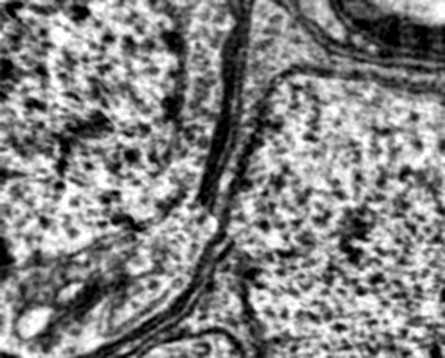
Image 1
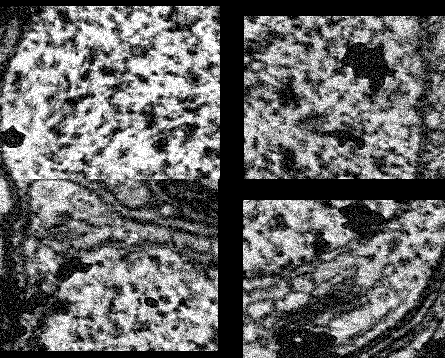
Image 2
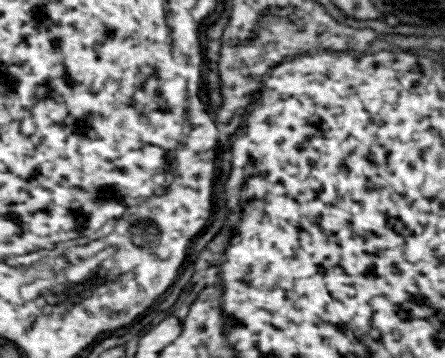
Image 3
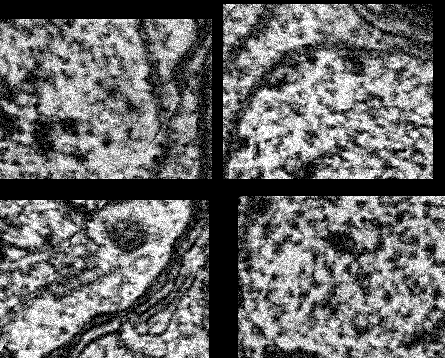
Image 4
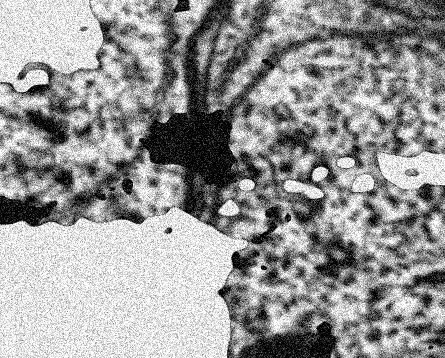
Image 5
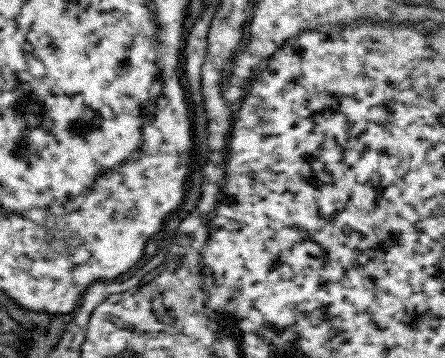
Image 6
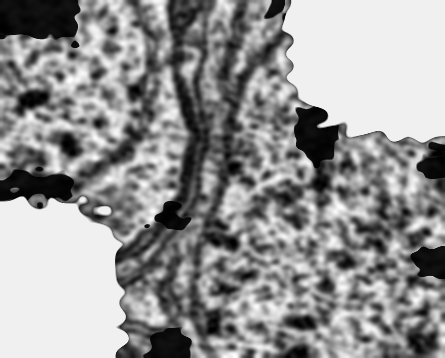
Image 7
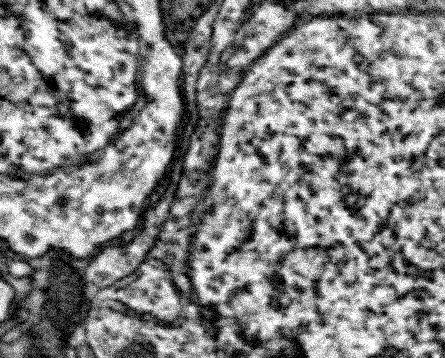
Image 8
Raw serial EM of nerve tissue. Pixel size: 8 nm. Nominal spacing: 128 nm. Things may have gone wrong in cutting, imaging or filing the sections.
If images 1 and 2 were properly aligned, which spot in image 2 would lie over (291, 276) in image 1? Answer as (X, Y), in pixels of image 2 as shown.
(79, 123)

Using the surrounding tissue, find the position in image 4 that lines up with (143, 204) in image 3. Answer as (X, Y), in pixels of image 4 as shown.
(132, 206)

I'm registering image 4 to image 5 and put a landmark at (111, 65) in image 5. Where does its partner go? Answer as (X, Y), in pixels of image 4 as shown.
(90, 98)

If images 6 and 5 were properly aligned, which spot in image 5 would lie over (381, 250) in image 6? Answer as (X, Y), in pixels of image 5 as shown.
(383, 254)

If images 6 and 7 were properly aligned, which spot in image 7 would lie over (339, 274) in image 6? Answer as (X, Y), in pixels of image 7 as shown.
(343, 282)

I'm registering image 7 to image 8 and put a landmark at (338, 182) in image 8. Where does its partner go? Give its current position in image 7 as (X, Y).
(341, 183)

